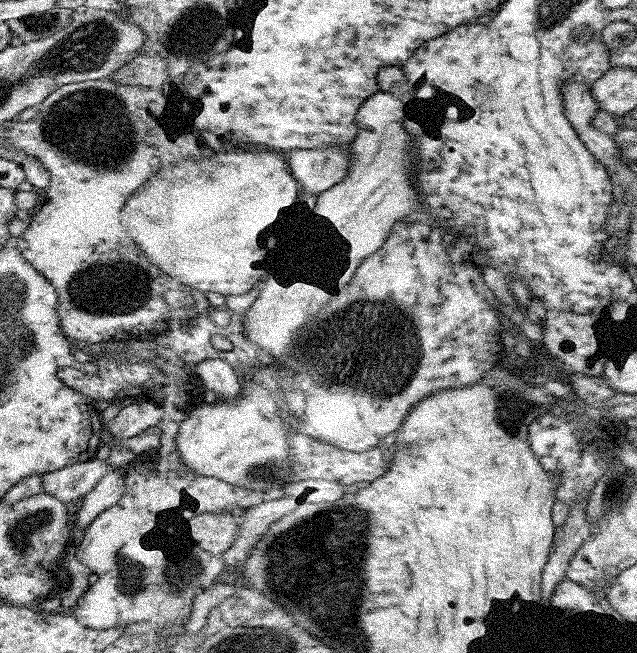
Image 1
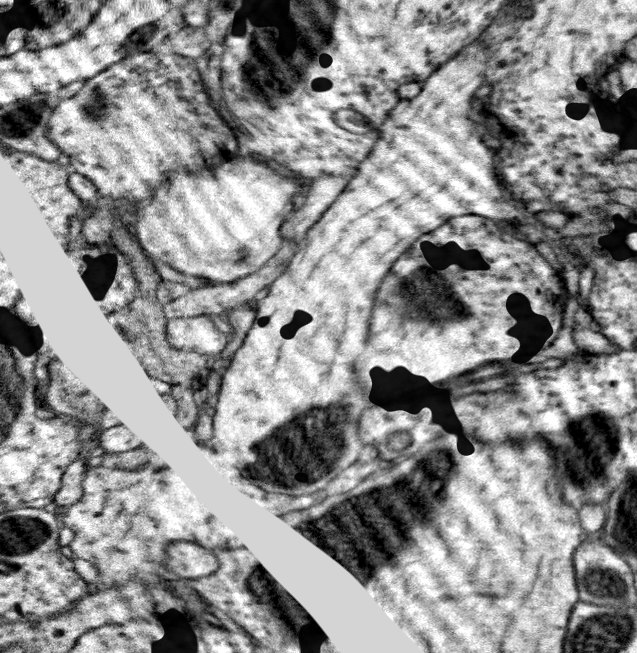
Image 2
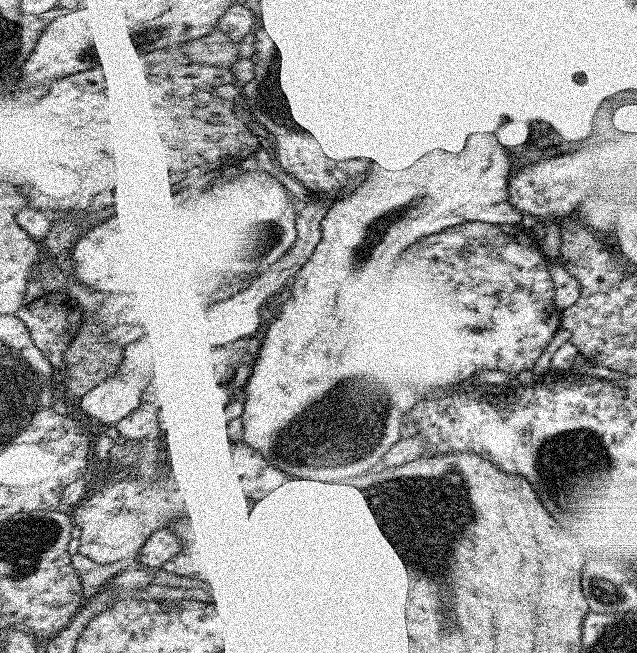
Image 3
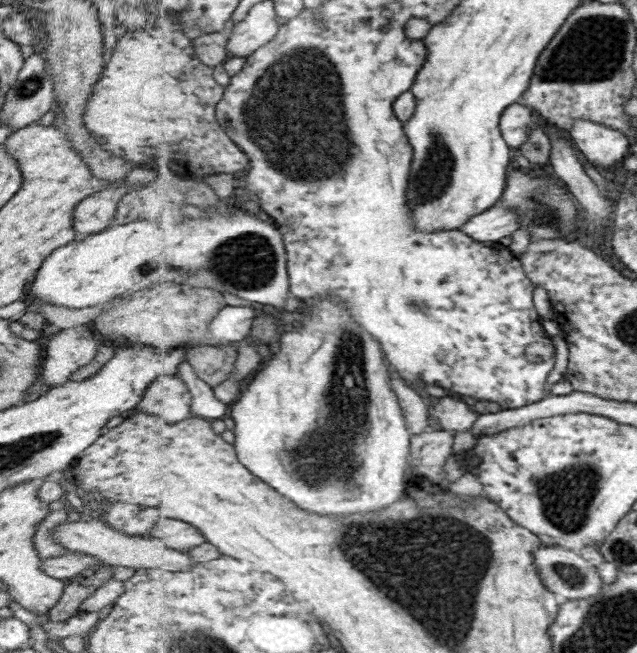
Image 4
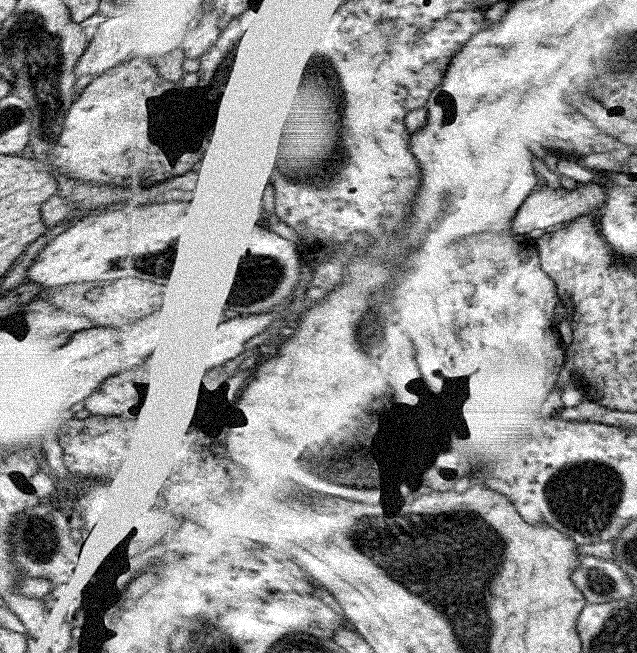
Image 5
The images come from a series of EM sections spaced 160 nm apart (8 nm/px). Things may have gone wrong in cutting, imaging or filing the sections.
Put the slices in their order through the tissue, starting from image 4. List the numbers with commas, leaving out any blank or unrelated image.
4, 5, 3, 2, 1

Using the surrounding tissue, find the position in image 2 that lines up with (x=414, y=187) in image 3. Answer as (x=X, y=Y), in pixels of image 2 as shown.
(x=427, y=181)

